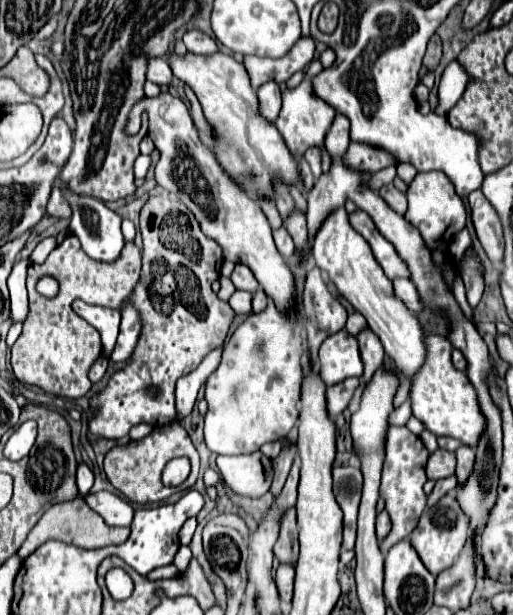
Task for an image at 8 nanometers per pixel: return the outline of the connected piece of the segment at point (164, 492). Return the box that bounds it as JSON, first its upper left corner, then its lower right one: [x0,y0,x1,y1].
[104,422,200,504]

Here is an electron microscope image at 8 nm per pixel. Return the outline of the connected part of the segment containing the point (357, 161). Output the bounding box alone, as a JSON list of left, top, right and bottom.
[346,142,398,172]

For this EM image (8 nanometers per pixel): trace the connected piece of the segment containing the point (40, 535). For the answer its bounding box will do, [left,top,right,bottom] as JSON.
[18,498,130,560]

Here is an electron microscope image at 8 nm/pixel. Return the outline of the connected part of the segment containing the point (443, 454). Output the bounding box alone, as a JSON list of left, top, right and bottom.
[426,450,456,480]

